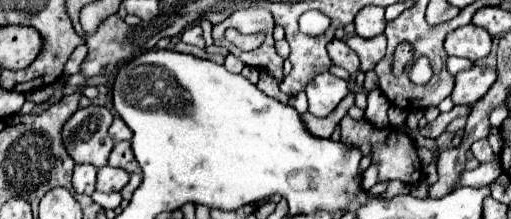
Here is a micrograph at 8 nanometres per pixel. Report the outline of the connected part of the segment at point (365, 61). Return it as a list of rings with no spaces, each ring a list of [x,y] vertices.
[[[351,36],[345,40],[349,48],[353,48],[361,60],[361,72],[373,70],[375,64],[385,56],[385,36],[375,36],[375,38],[361,38],[361,36]]]

